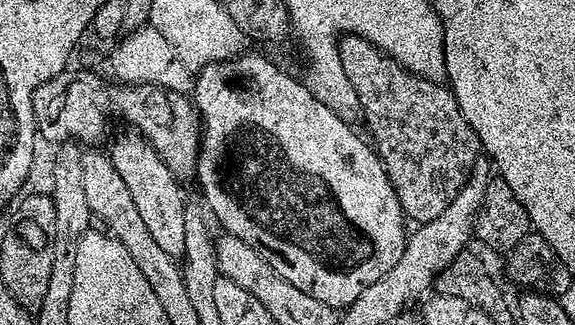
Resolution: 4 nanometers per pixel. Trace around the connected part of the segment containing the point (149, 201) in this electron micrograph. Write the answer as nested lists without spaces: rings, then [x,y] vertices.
[[[129,130],[127,134],[121,134],[117,138],[117,143],[107,150],[109,158],[115,164],[115,172],[123,176],[123,184],[127,184],[128,191],[131,192],[131,200],[135,204],[139,216],[143,220],[144,226],[149,229],[150,235],[167,252],[167,256],[180,259],[184,254],[183,248],[183,220],[187,203],[181,195],[182,183],[174,177],[163,160],[155,152],[151,143],[146,142],[142,134]]]

